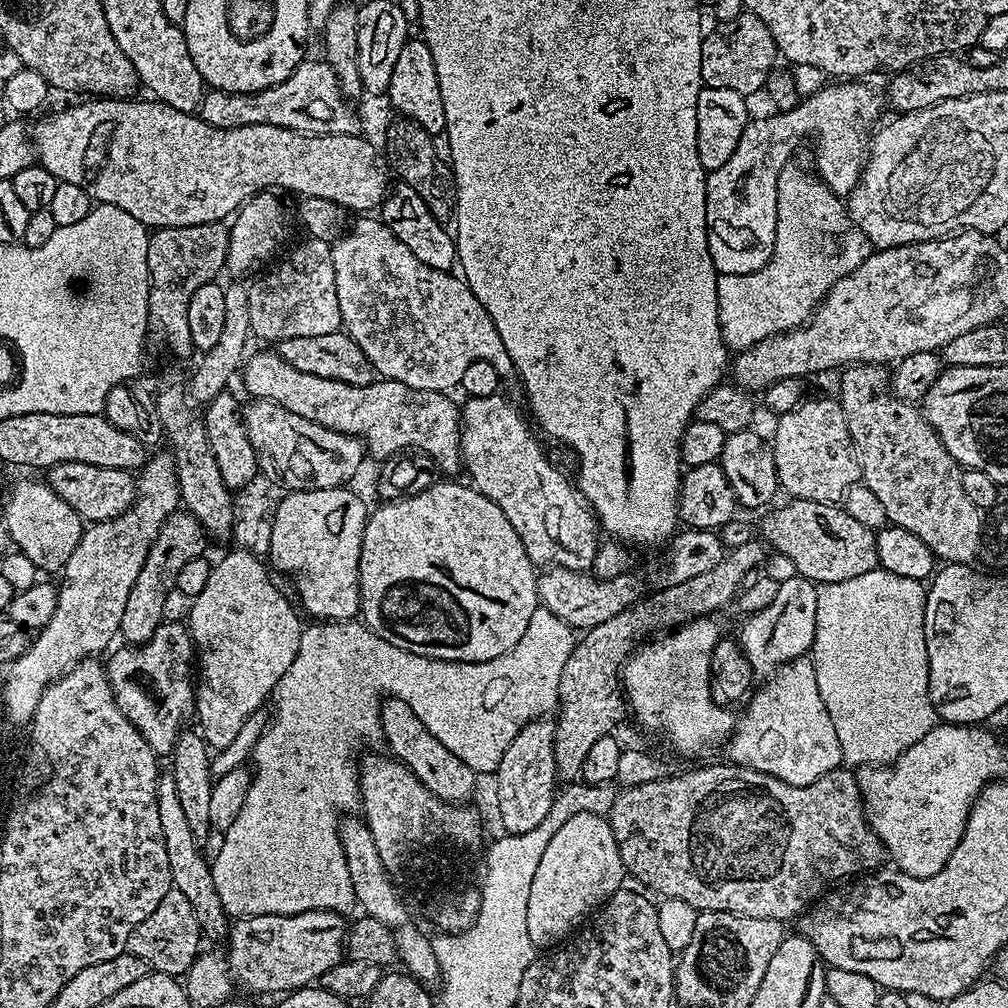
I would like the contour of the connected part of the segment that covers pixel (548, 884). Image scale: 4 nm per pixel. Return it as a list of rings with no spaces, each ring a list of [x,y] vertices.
[[[586,812],[574,814],[568,818],[566,824],[547,843],[546,850],[543,851],[541,861],[534,873],[534,880],[530,884],[526,925],[534,948],[548,950],[561,938],[567,937],[585,917],[595,913],[609,896],[621,891],[623,884],[620,883],[623,880],[626,880],[624,863],[620,857],[618,842],[614,842],[614,830],[608,825],[607,819],[604,816]]]

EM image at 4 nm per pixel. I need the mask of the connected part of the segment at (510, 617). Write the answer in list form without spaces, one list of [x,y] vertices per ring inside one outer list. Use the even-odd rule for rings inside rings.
[[[437,482],[431,484],[413,496],[404,496],[401,500],[389,500],[381,503],[380,509],[373,511],[368,517],[368,525],[362,538],[362,554],[360,555],[360,610],[363,623],[367,624],[374,634],[386,642],[394,642],[402,650],[410,650],[419,656],[434,658],[435,660],[457,660],[473,664],[486,662],[506,654],[526,634],[526,626],[530,626],[530,618],[534,618],[534,610],[538,606],[536,594],[537,569],[532,559],[526,554],[514,526],[510,526],[506,514],[498,510],[490,498],[486,498],[478,489],[464,484],[444,484]]]

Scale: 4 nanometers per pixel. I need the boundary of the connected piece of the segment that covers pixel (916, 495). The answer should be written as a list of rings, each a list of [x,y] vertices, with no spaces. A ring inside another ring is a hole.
[[[853,364],[839,373],[840,393],[838,399],[846,414],[852,445],[860,457],[862,482],[882,501],[888,515],[888,524],[918,534],[933,556],[949,564],[972,564],[981,555],[980,539],[984,536],[981,509],[966,498],[962,490],[960,463],[942,446],[923,411],[915,403],[897,400],[892,392],[890,372],[882,364]]]

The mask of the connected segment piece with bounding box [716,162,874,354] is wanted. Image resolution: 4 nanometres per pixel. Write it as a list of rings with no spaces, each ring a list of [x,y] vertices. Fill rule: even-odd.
[[[789,162],[778,174],[778,190],[774,197],[776,205],[776,240],[772,243],[772,257],[762,270],[748,274],[717,275],[718,318],[724,345],[739,354],[771,336],[800,328],[812,319],[812,313],[834,286],[850,270],[858,270],[862,262],[872,255],[874,246],[852,221],[845,201],[837,196],[823,179],[811,176],[796,162]]]

